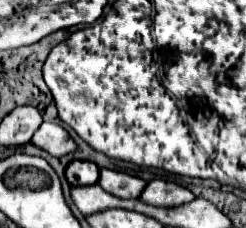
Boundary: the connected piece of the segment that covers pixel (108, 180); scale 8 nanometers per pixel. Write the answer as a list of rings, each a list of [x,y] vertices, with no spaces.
[[[102,168],[100,170],[100,178],[98,178],[98,184],[118,196],[118,198],[138,198],[142,188],[146,186],[146,182],[142,178],[136,178],[136,176],[130,176],[126,172],[116,172],[116,170],[108,170],[108,168]]]

